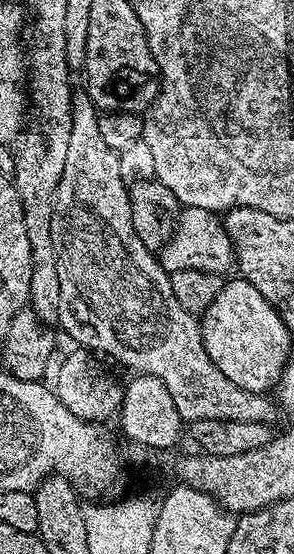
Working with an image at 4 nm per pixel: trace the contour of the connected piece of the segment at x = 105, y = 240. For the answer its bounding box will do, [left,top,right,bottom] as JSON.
[52,92,277,426]

